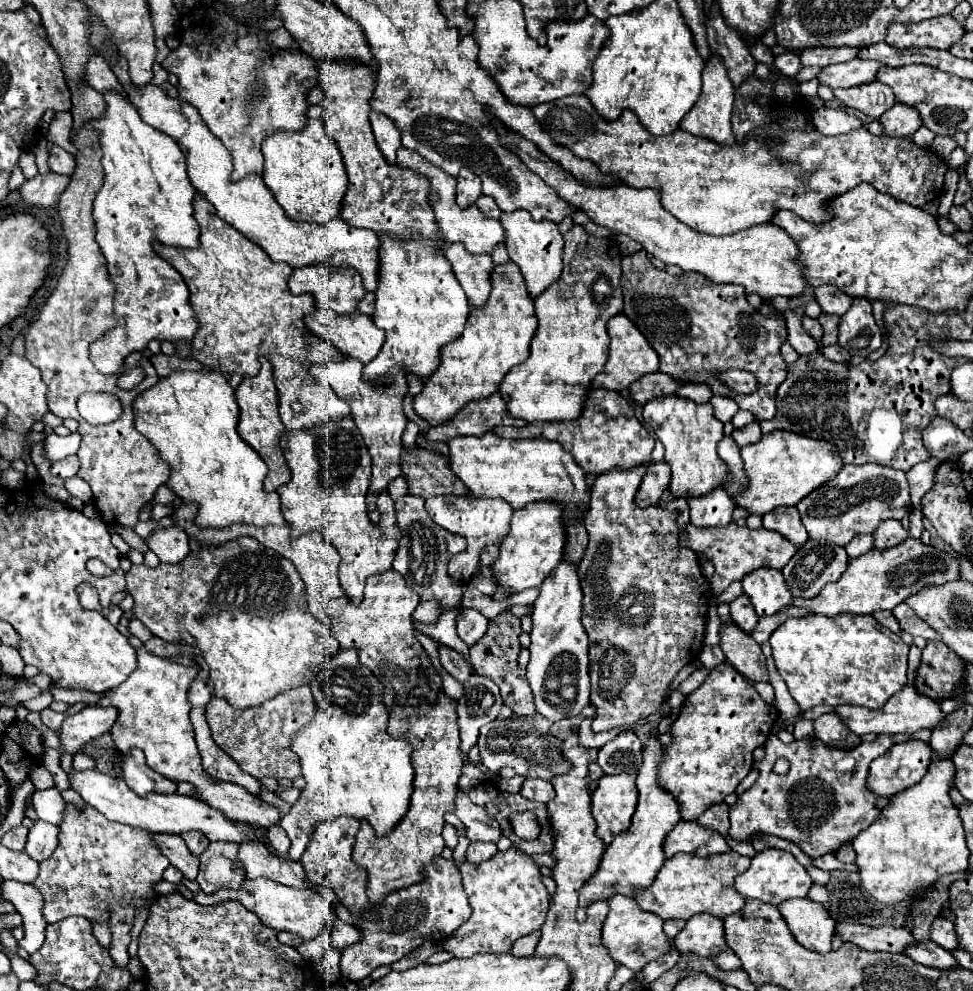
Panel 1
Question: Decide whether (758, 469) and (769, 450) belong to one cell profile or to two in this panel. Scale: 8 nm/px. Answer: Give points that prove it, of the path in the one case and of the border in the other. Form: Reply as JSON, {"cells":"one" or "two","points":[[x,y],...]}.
{"cells":"one","points":[[762,460]]}

